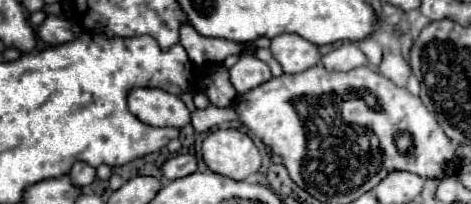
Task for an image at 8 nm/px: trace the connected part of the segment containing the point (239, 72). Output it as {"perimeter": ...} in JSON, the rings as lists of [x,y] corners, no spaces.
{"perimeter":[[[242,54],[240,60],[230,68],[230,82],[236,92],[242,96],[244,92],[268,82],[272,72],[266,62],[262,62],[256,54]]]}

